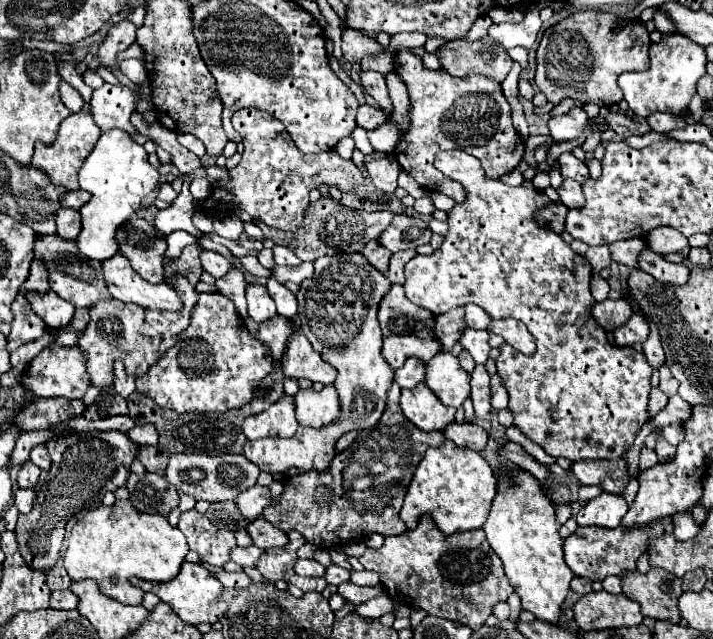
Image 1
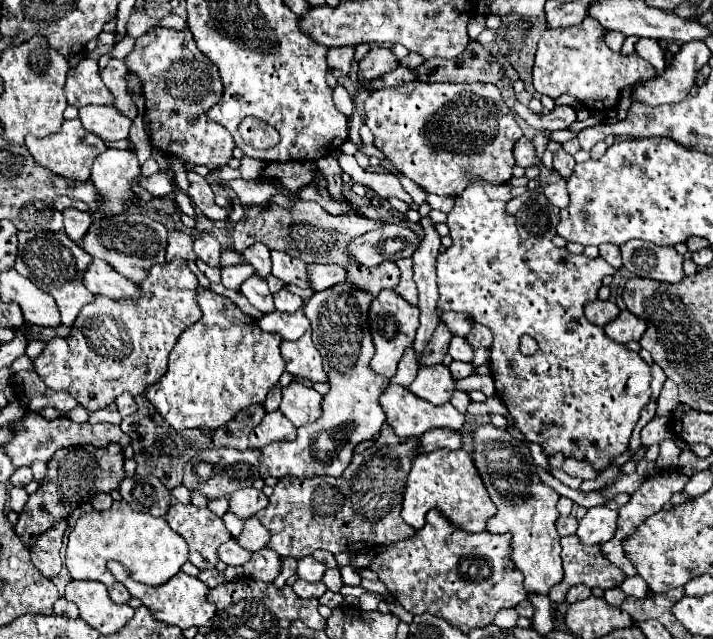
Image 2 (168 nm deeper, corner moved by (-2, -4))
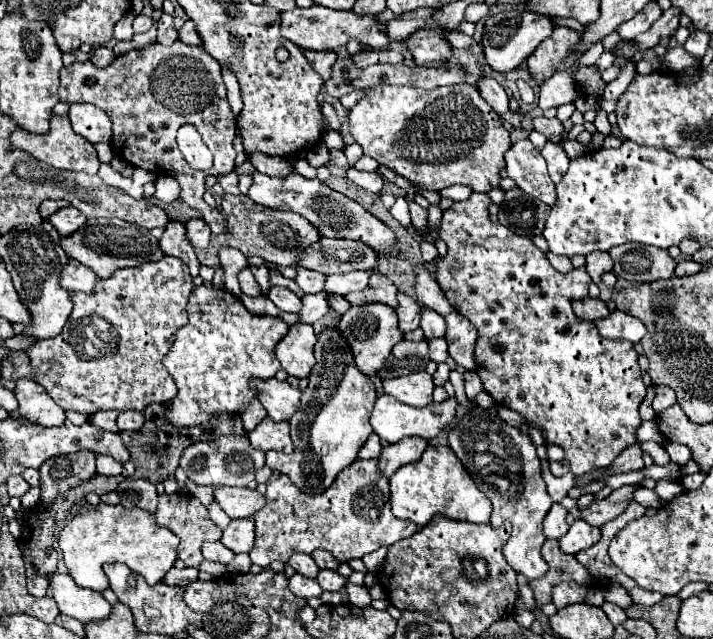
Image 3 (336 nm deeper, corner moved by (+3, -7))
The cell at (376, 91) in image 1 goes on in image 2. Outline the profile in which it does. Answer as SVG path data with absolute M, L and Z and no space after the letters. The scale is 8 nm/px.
M373 46L371 51L359 61L359 83L365 85L367 81L377 79L383 73L389 73L397 67L399 67L399 61L391 49Z

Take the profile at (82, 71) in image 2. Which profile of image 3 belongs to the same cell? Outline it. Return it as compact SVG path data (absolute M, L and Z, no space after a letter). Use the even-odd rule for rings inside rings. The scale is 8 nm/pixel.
M176 40L172 46L154 42L142 50L132 50L118 56L104 70L96 68L90 60L74 62L64 66L60 72L60 100L66 104L88 102L104 110L112 120L112 148L116 154L128 164L156 174L174 176L182 188L180 198L190 204L190 208L200 212L200 216L212 228L212 234L218 236L224 232L224 216L216 208L210 208L202 200L202 194L206 190L204 180L208 174L220 176L234 170L236 152L232 148L232 140L236 138L236 128L234 114L226 100L220 64L214 62L212 56L206 56L200 46L192 48L180 40ZM90 78L96 82L88 84L86 80ZM186 122L196 126L204 144L214 154L214 166L206 172L190 168L182 152L178 152L176 130Z

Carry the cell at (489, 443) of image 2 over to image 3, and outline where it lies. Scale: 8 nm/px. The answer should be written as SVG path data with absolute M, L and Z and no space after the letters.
M474 408L474 410L458 410L458 420L452 426L450 434L448 434L448 442L450 448L454 450L454 454L460 458L460 462L464 464L464 468L468 470L468 474L472 476L472 480L476 482L476 486L486 494L486 498L492 502L492 516L490 516L490 526L500 526L502 520L512 522L512 534L506 542L504 548L504 556L508 560L508 564L522 576L526 576L528 580L536 580L546 576L548 572L548 564L542 558L542 544L546 542L546 536L542 532L542 522L546 512L552 506L552 498L546 492L546 484L542 480L542 472L540 472L540 458L536 456L536 448L530 442L528 436L520 434L518 428L512 428L508 424L504 424L504 420L500 420L500 416L488 414L482 408Z

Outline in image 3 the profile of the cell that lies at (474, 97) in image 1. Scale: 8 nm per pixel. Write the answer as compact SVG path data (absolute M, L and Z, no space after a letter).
M452 84L434 90L418 90L412 86L374 86L366 88L366 96L350 108L350 134L362 146L366 156L388 166L412 184L438 192L452 184L464 184L472 192L490 192L500 186L500 170L504 168L504 152L510 148L510 132L502 126L500 116L470 84Z

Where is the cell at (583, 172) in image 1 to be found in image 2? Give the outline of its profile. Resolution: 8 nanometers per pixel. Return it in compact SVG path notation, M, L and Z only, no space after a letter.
M559 149L559 151L555 153L555 157L553 157L553 167L555 167L555 171L559 171L559 175L561 175L563 179L567 179L567 177L571 177L571 173L573 173L575 159L573 159L569 153L565 153L563 149Z

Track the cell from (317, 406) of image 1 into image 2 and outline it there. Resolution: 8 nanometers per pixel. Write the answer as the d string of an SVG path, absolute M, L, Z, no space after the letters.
M291 381L287 387L281 387L281 413L293 421L295 427L313 423L321 415L321 395L313 387Z

